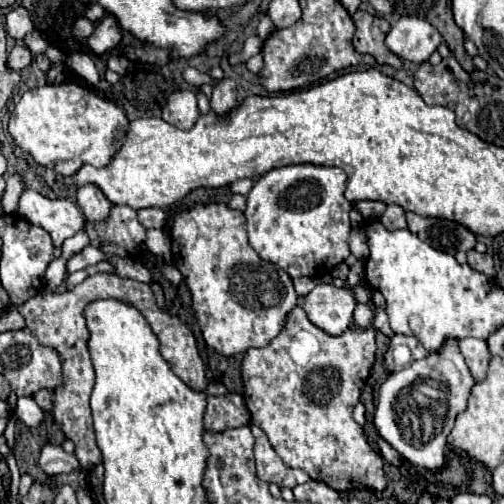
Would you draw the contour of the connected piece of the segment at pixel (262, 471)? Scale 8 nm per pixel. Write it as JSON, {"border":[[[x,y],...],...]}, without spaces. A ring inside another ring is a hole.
{"border":[[[249,425],[255,435],[255,463],[257,463],[257,475],[265,483],[279,483],[279,487],[297,487],[307,483],[311,477],[303,469],[291,469],[287,467],[279,455],[273,451],[273,447],[267,441],[267,435],[257,427]]]}

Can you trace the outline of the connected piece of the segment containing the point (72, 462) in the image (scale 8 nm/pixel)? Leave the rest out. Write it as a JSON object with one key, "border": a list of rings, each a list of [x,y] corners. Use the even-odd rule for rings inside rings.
{"border":[[[47,443],[47,445],[41,449],[39,467],[41,467],[47,475],[59,475],[59,473],[69,473],[69,471],[77,469],[77,467],[79,467],[79,461],[77,461],[75,455],[65,453],[61,445],[51,445],[51,443]]]}

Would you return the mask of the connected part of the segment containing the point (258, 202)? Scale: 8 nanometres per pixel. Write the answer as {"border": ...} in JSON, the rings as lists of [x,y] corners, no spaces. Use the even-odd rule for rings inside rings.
{"border":[[[305,163],[267,171],[255,181],[243,211],[251,247],[265,263],[281,267],[291,279],[303,275],[319,279],[351,255],[347,245],[351,203],[343,197],[345,187],[347,175],[337,167]]]}

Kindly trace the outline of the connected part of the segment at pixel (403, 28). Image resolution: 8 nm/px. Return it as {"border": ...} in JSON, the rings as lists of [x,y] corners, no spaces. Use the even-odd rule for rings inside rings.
{"border":[[[401,17],[387,33],[385,45],[401,59],[423,63],[439,47],[439,31],[419,17]]]}

